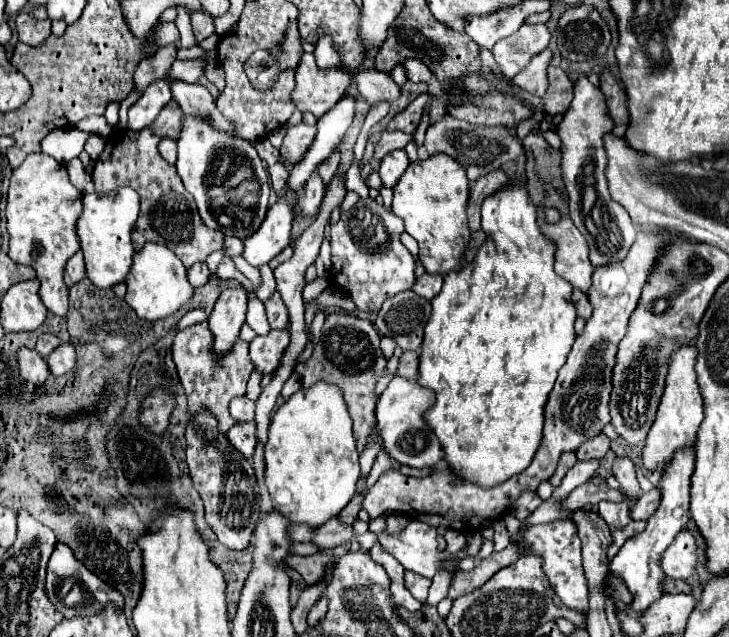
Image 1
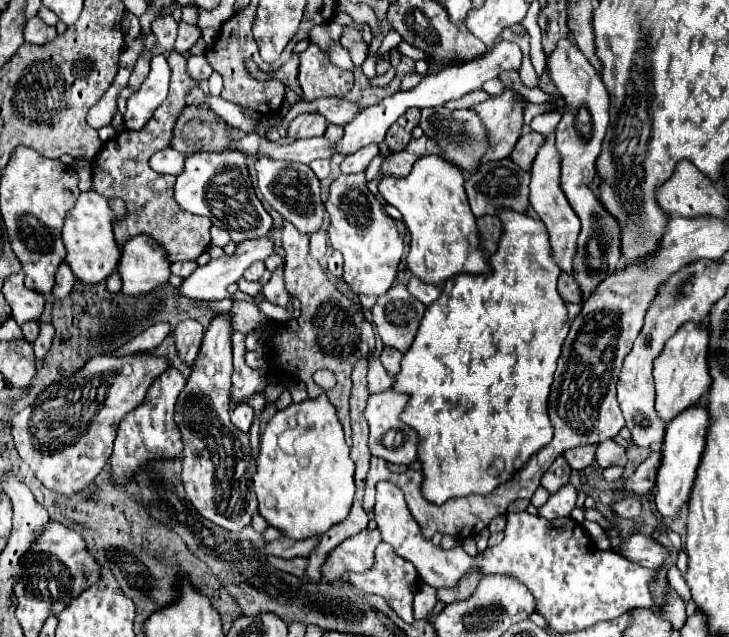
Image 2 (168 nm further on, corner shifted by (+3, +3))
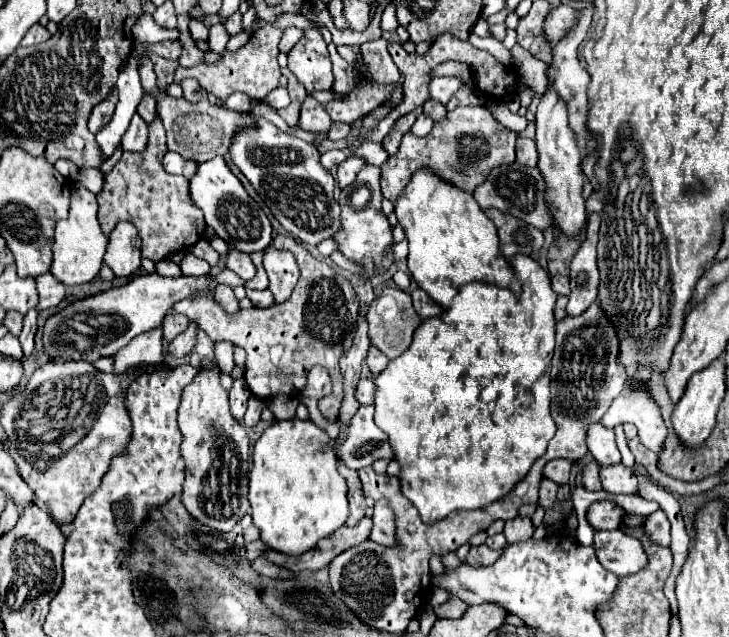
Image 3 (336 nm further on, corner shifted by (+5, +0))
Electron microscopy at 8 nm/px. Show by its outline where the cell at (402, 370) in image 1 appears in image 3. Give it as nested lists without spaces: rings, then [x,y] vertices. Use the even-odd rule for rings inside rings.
[[[371,346],[371,350],[369,350],[369,356],[367,356],[367,366],[369,366],[369,370],[373,372],[373,376],[379,376],[385,368],[387,368],[387,364],[389,364],[389,358],[383,354],[383,352],[379,352],[379,348],[375,348],[375,346]]]

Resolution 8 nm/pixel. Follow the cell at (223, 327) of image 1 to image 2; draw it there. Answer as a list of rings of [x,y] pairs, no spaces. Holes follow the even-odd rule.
[[[229,313],[213,317],[205,331],[197,359],[193,361],[187,385],[179,393],[175,405],[175,421],[183,435],[183,473],[181,481],[191,505],[215,525],[227,531],[241,531],[251,523],[257,511],[253,495],[255,457],[251,455],[249,435],[239,431],[229,417],[231,409],[231,321]]]

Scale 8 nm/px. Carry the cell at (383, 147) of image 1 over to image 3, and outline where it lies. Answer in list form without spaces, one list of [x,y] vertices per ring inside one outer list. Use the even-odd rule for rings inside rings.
[[[349,156],[347,160],[343,160],[343,162],[339,164],[339,168],[337,168],[339,186],[341,186],[341,188],[349,186],[349,184],[355,180],[355,176],[357,176],[357,172],[361,170],[363,164],[365,164],[365,160],[363,160],[363,158],[357,158],[357,156]]]

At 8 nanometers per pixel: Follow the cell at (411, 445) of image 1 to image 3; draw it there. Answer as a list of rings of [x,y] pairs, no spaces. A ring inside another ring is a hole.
[[[359,406],[359,410],[351,420],[349,436],[345,444],[341,448],[335,448],[335,452],[341,454],[345,464],[353,470],[369,466],[379,458],[387,458],[387,460],[395,458],[389,438],[375,424],[373,414],[375,414],[373,406]]]

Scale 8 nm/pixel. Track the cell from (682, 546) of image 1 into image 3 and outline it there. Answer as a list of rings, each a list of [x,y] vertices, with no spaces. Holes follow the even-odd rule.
[[[623,530],[595,532],[593,548],[597,550],[599,562],[617,576],[629,576],[647,566],[643,544],[639,544],[635,536],[625,534]]]

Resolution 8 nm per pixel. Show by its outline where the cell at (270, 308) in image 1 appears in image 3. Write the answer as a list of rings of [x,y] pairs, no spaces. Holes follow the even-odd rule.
[[[269,246],[263,256],[263,268],[267,270],[269,290],[273,292],[275,302],[285,302],[291,296],[299,278],[299,268],[293,254]]]

